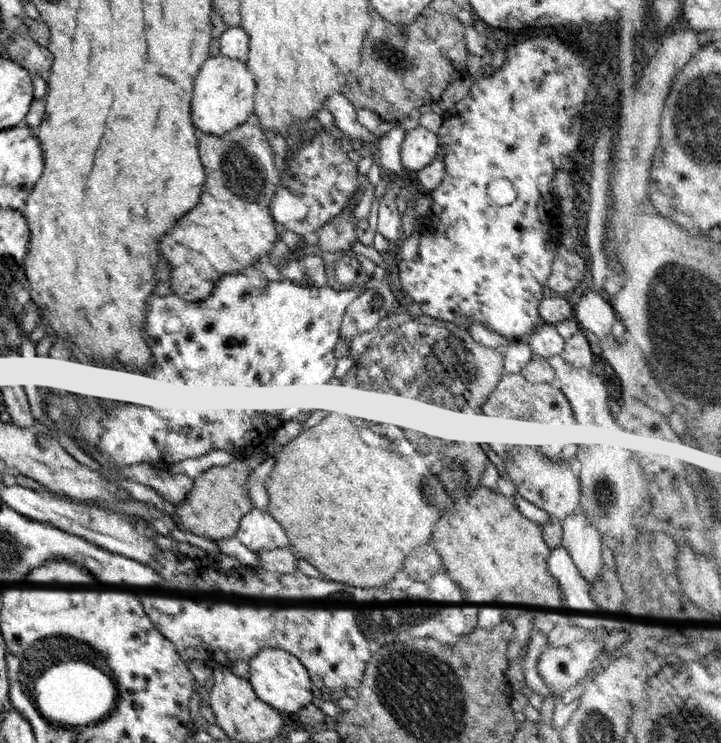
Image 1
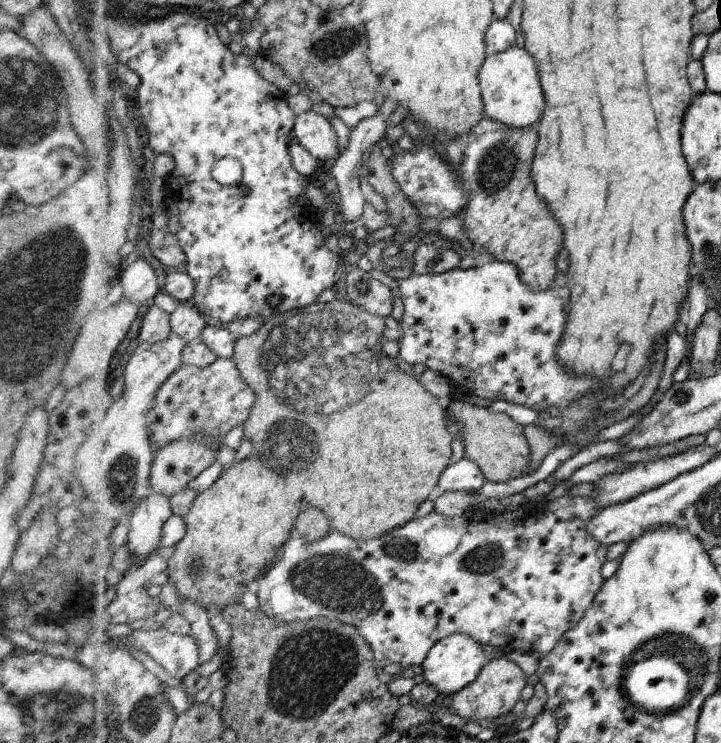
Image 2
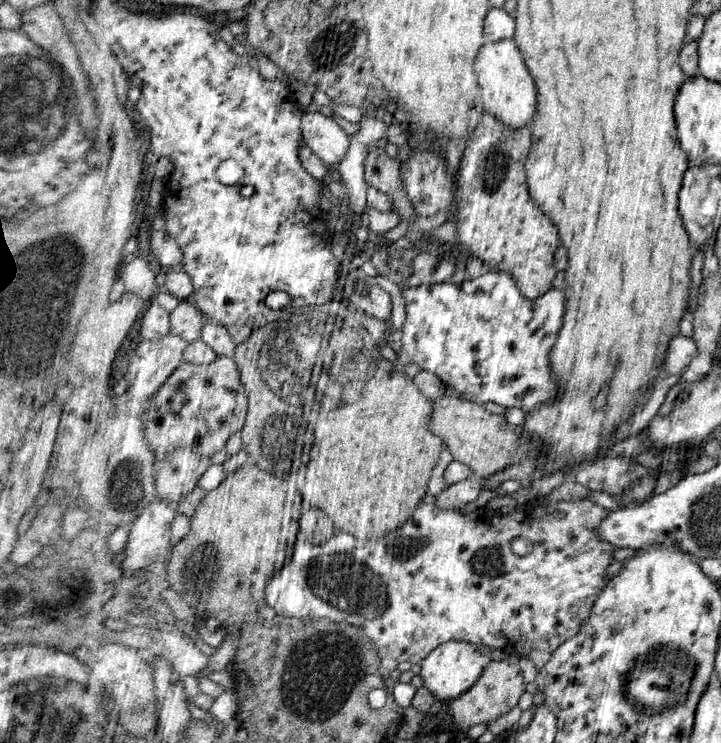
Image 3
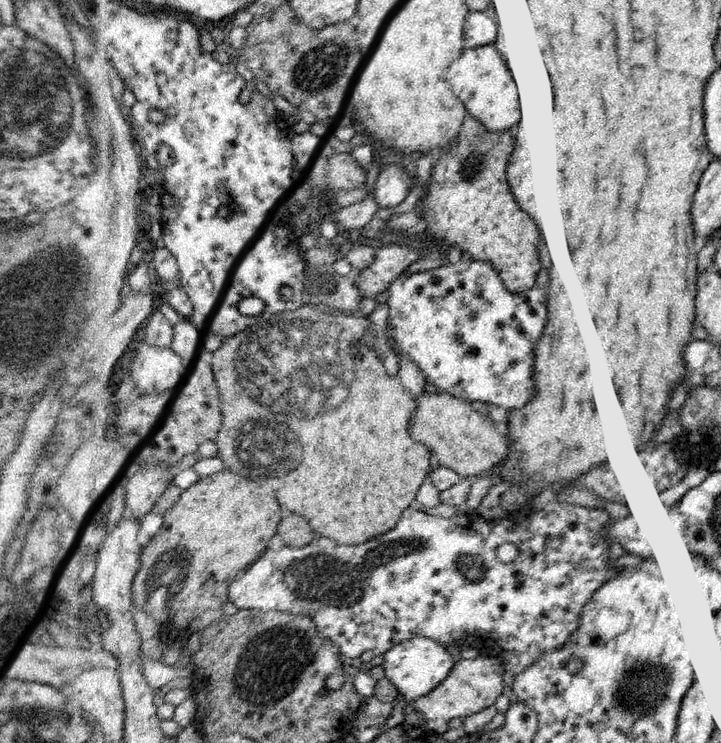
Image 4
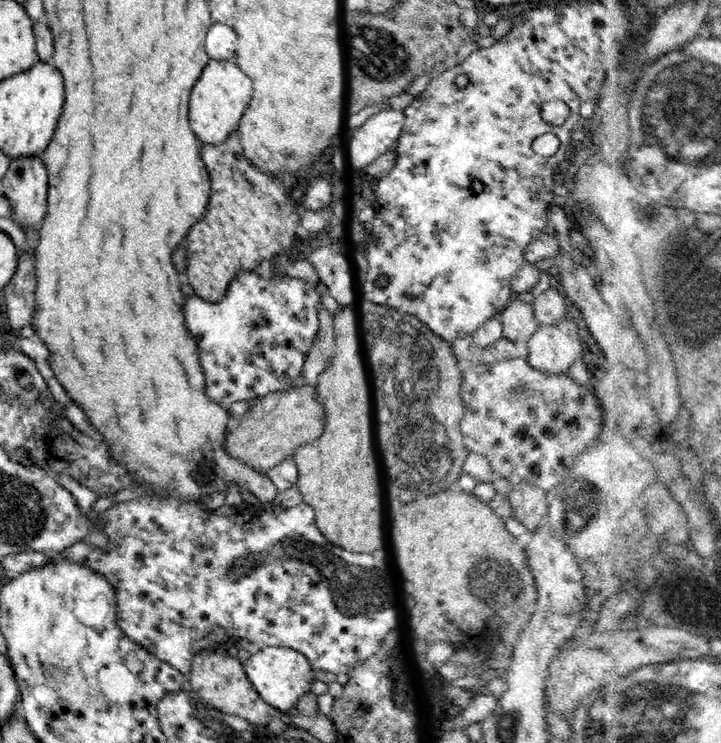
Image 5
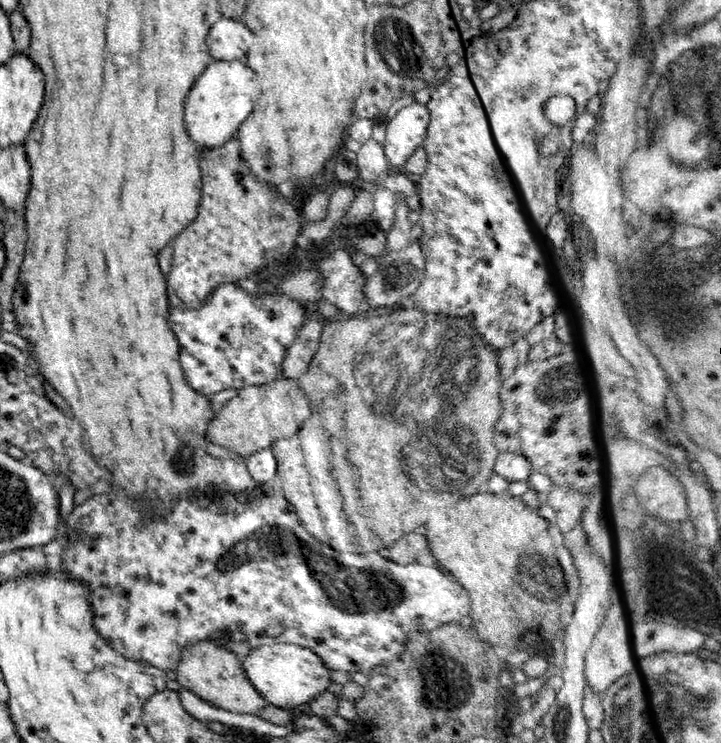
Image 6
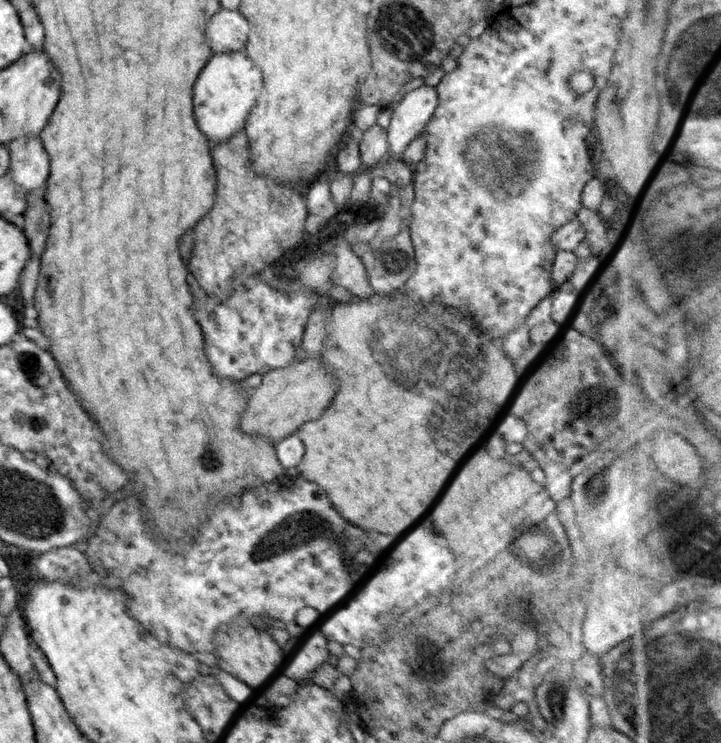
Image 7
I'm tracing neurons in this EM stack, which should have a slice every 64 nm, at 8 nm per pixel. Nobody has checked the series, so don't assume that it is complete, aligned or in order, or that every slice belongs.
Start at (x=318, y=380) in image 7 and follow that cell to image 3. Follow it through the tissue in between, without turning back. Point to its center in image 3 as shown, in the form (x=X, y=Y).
(x=481, y=439)

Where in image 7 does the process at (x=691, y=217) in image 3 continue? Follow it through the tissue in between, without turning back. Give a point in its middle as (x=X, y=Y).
(x=27, y=164)

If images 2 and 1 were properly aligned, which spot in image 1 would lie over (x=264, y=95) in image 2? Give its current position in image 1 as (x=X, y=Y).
(x=464, y=114)

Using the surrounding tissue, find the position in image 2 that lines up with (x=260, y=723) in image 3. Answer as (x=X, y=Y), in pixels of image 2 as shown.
(x=248, y=724)

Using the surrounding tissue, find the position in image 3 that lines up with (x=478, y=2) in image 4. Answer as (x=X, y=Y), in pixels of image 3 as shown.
(x=498, y=1)

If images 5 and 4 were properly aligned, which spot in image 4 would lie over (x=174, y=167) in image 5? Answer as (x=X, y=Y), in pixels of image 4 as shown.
(x=568, y=158)

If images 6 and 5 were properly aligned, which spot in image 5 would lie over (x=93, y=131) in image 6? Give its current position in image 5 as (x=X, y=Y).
(x=110, y=133)

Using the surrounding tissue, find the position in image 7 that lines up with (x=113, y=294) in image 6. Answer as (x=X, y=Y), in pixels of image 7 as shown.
(x=135, y=285)

